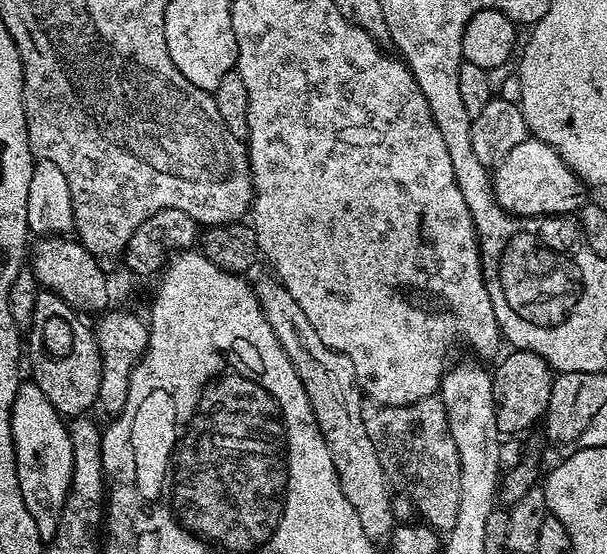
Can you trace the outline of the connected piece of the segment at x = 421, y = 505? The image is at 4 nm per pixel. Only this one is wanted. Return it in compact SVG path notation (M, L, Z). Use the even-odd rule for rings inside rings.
M432 397L400 407L375 405L364 410L363 424L369 433L369 441L373 441L373 449L377 449L377 461L381 461L381 469L387 474L388 484L396 492L405 493L406 498L411 501L412 508L417 512L418 518L426 526L434 527L440 533L450 531L453 521L457 521L457 501L461 493L461 465L457 445L453 445L442 399Z

